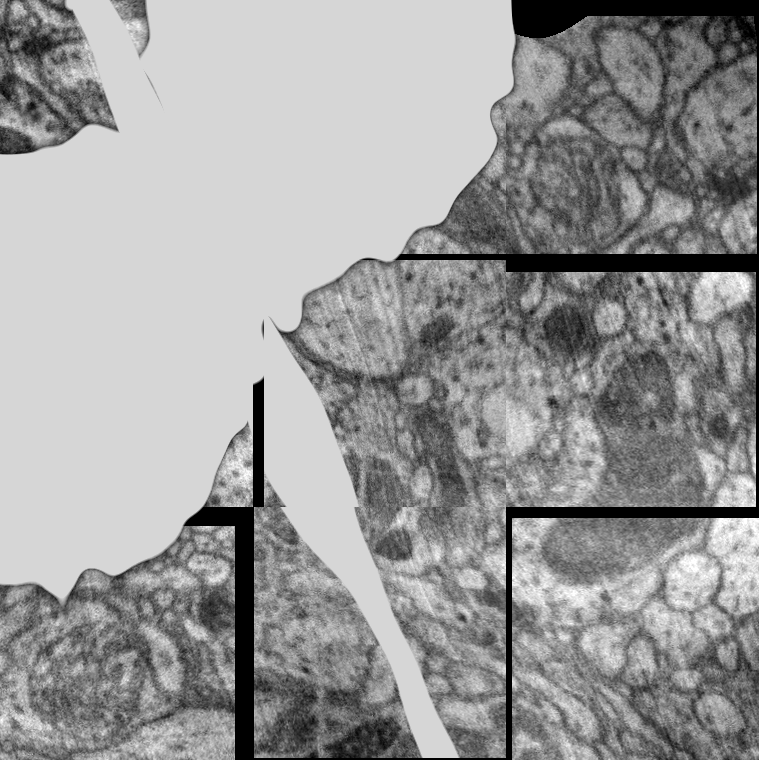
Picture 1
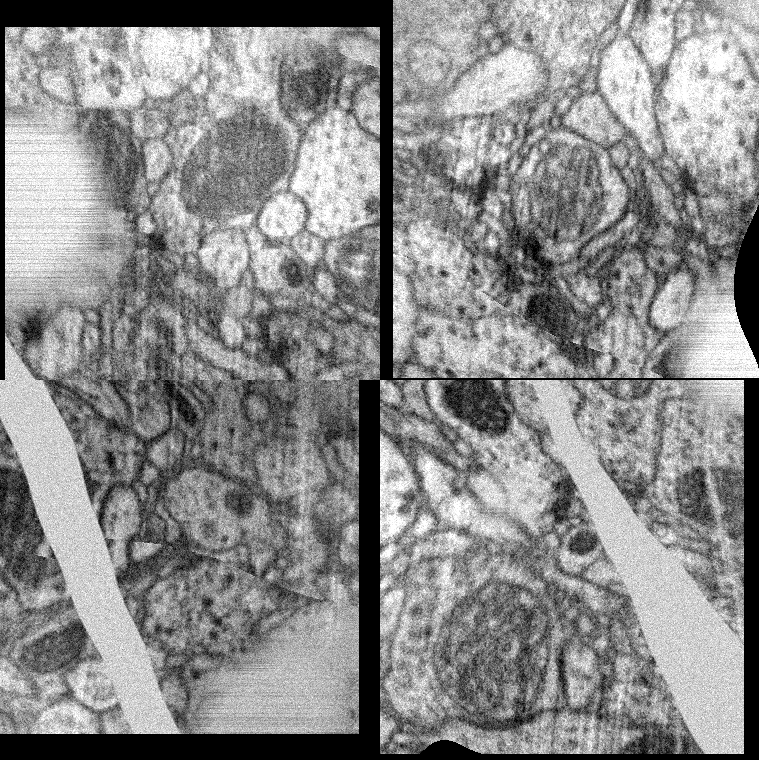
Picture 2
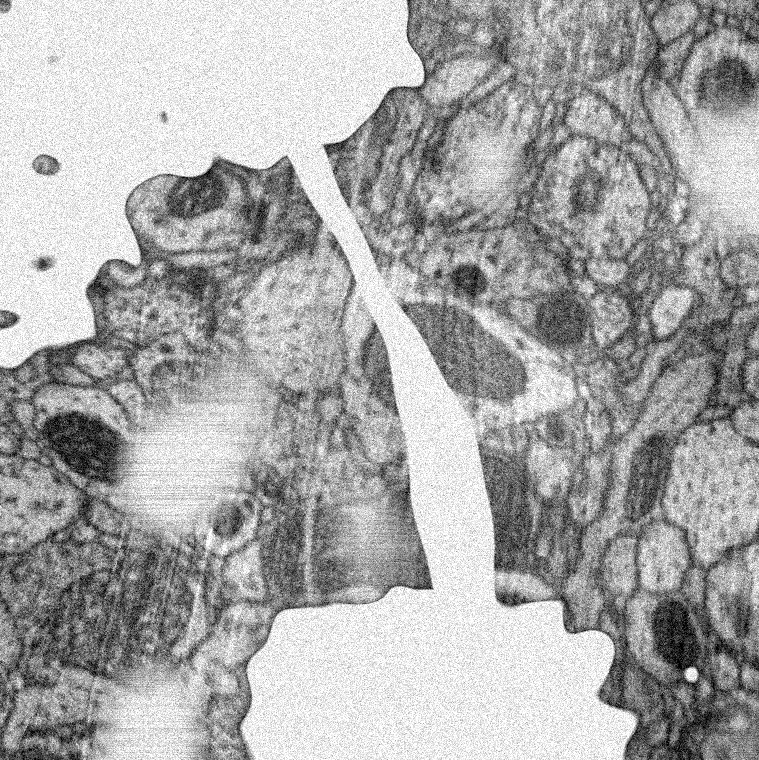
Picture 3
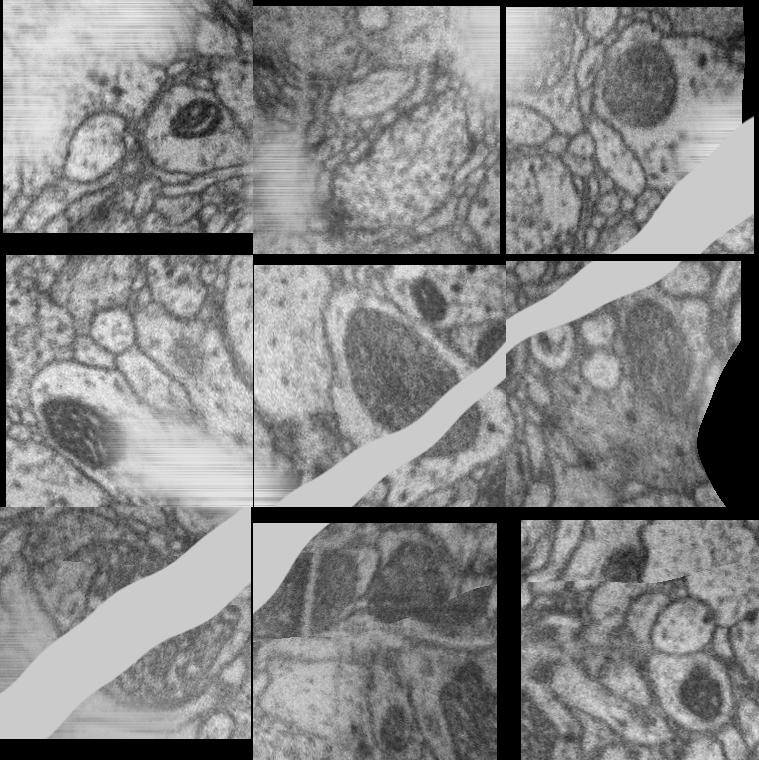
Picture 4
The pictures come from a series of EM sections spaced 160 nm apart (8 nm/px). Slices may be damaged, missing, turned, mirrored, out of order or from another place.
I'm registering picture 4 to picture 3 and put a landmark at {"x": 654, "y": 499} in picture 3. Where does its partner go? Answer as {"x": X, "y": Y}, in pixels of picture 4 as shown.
{"x": 637, "y": 575}

